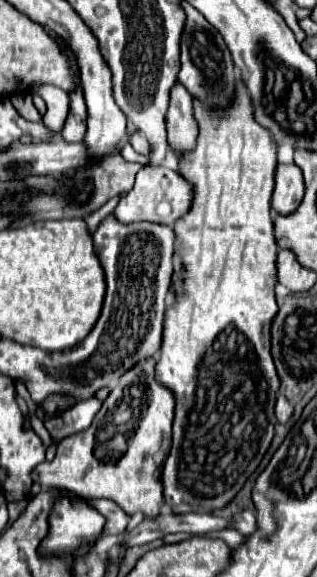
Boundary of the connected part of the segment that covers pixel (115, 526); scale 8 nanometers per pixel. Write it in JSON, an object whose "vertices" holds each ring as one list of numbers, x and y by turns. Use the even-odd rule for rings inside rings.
{"vertices":[[92,499,90,503,108,519,104,535,108,535,108,533,124,533,126,531,130,515,124,513,124,509,120,509,116,503,112,503,112,499]]}

